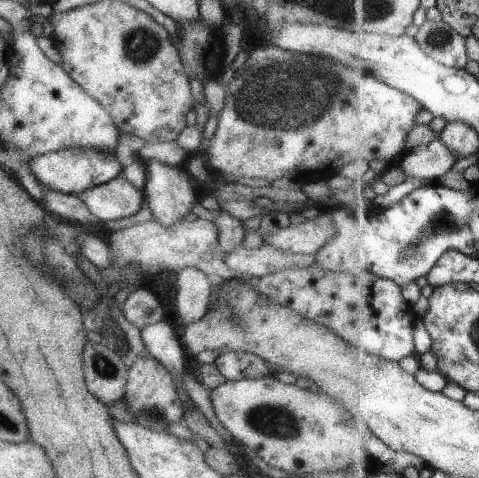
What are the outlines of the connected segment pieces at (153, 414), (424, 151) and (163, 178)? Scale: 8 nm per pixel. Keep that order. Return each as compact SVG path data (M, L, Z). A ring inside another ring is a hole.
M152 357L138 358L129 369L123 402L134 422L163 433L169 433L170 423L179 423L185 413L172 374L160 361Z
M440 137L430 144L417 146L407 152L396 162L396 167L400 167L408 178L426 178L429 182L439 182L452 170L459 158Z
M152 159L146 169L146 206L153 214L152 220L167 227L184 221L184 216L190 214L198 202L186 168L179 168Z

